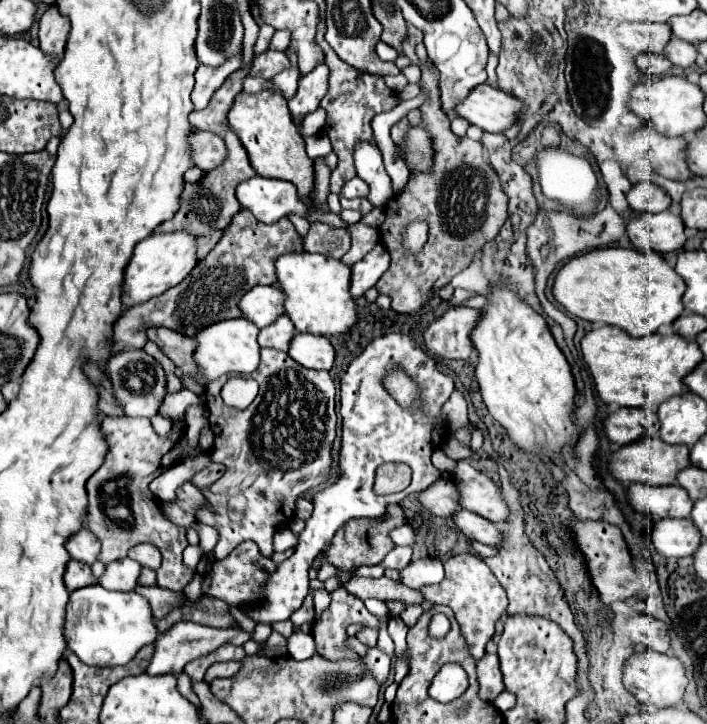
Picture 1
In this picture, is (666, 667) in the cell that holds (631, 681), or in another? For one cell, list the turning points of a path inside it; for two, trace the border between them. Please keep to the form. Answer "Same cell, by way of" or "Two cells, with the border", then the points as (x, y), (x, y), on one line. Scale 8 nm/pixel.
Same cell, by way of (652, 675)

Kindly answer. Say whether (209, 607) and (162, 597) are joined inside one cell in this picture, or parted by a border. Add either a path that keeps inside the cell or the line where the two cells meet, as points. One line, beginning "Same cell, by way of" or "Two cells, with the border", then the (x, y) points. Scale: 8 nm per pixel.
Two cells, with the border (156, 622), (168, 616), (169, 613), (172, 613), (173, 609), (180, 609), (181, 607), (183, 607)

